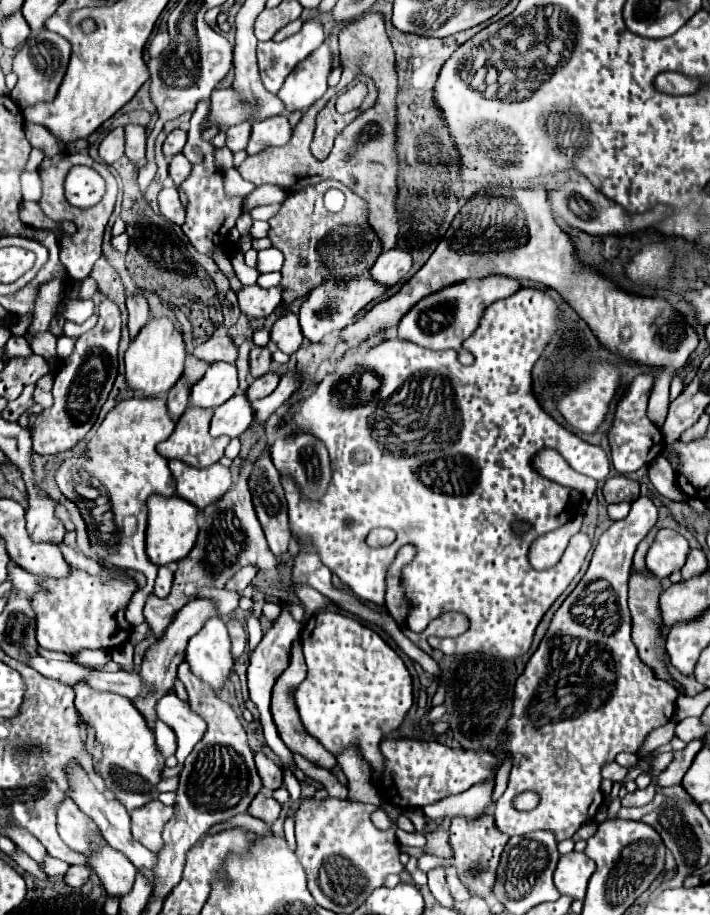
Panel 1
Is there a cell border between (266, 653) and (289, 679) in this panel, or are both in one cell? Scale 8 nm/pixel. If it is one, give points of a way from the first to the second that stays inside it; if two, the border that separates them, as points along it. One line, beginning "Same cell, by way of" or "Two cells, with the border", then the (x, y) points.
Two cells, with the border (278, 733), (274, 720), (272, 720), (272, 713), (270, 712), (272, 690), (280, 674), (288, 668), (292, 644), (295, 639), (299, 638)

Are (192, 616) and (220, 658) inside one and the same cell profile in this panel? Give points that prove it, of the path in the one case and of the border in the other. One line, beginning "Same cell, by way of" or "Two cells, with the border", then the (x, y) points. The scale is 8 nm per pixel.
Two cells, with the border (185, 661), (188, 640), (191, 640), (191, 637), (195, 636), (209, 619), (217, 615)

